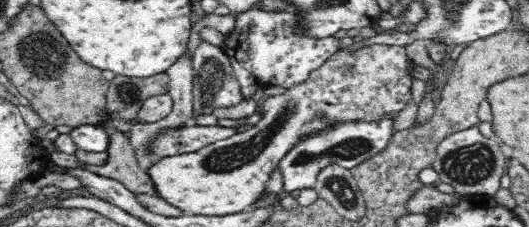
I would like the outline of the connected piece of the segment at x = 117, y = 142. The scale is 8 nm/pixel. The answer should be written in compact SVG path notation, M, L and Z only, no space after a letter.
M105 125L103 127L111 137L111 146L107 151L110 159L101 166L85 163L85 169L99 176L119 181L127 190L135 194L162 197L151 175L137 163L130 140L119 131Z

